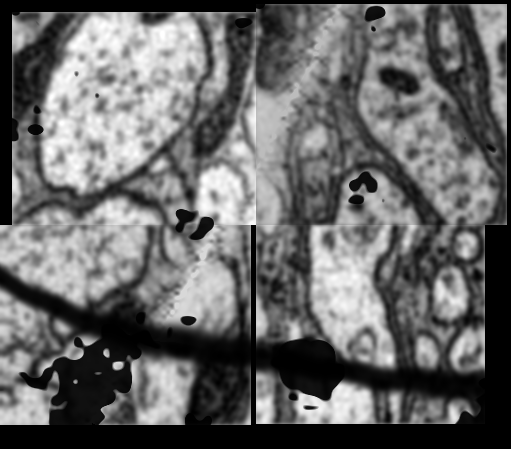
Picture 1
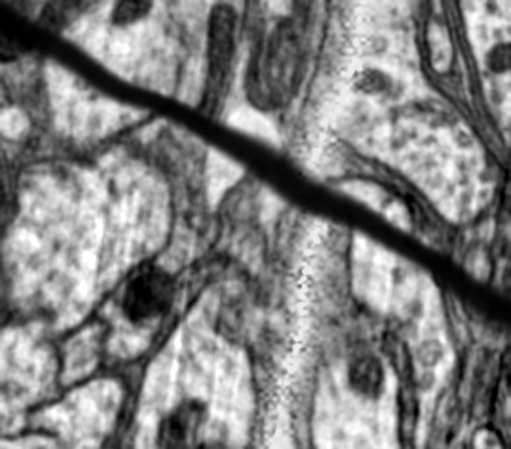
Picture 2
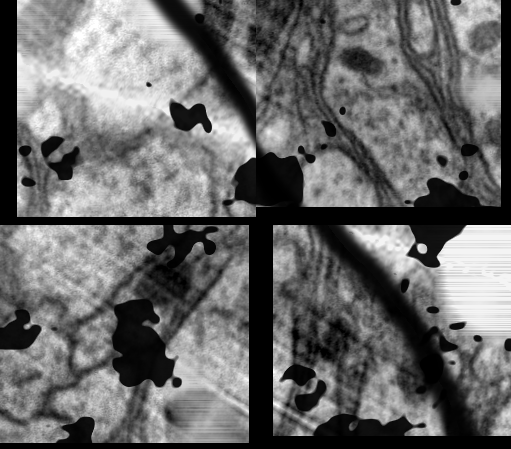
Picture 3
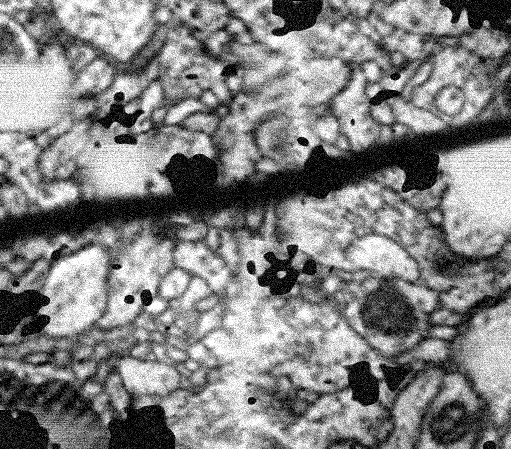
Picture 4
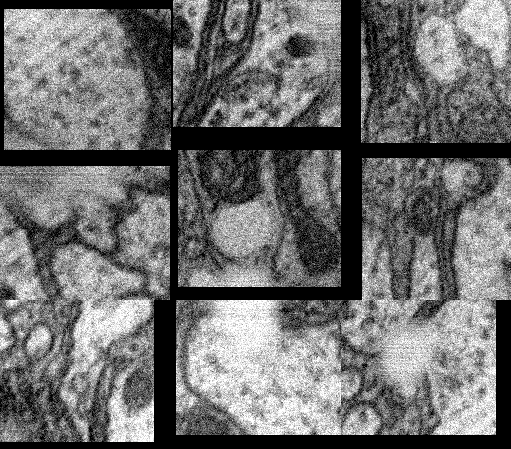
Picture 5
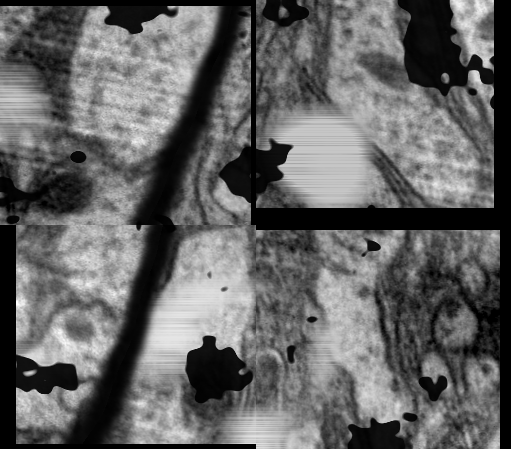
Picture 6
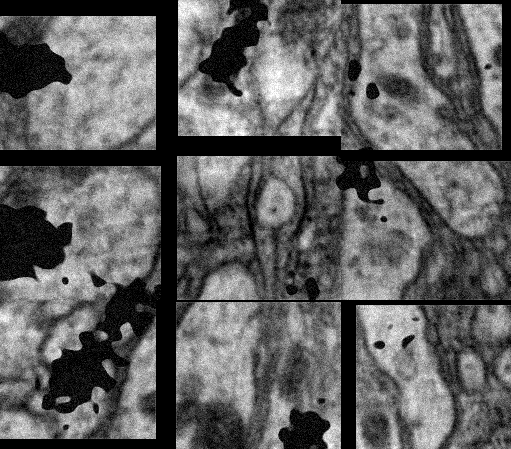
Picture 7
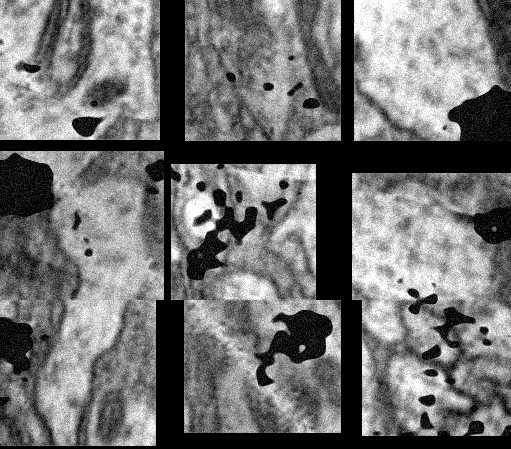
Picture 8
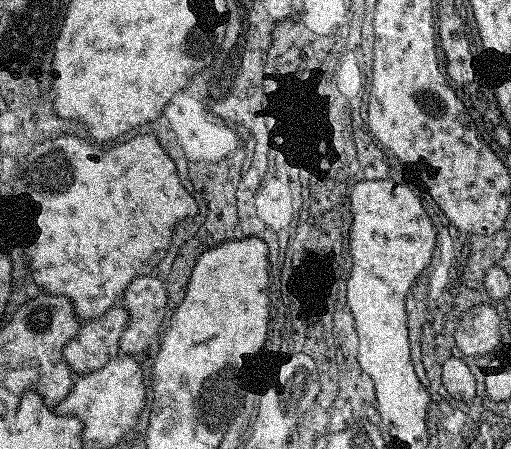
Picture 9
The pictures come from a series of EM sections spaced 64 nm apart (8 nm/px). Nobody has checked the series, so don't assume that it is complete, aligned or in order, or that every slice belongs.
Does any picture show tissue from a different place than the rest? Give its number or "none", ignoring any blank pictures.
4

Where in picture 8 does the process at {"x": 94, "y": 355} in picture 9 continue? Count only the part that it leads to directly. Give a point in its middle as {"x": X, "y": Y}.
{"x": 431, "y": 337}

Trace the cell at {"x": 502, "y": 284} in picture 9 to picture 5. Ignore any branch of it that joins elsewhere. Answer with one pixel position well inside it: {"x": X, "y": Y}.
{"x": 347, "y": 385}

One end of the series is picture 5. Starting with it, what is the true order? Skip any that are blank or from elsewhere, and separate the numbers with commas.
5, 2, 3, 1, 7, 8, 6, 9

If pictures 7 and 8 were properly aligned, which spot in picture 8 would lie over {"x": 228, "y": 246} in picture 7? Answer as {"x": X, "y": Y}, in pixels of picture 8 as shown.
{"x": 251, "y": 257}

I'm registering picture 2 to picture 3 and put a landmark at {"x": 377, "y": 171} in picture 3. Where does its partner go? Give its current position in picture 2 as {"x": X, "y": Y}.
{"x": 408, "y": 187}

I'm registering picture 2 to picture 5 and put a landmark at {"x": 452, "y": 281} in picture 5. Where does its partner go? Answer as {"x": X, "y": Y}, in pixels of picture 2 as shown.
{"x": 256, "y": 427}

